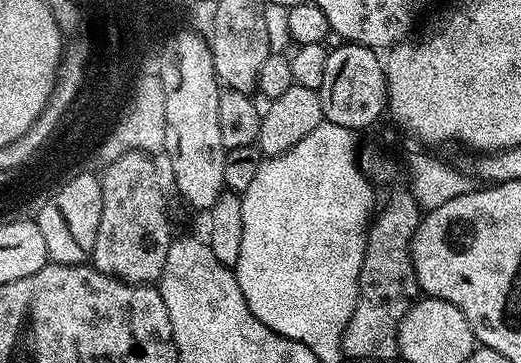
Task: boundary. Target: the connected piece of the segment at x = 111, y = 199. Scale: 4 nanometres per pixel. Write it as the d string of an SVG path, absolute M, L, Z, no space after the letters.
M143 151L128 152L107 163L106 170L100 174L102 209L92 264L125 284L153 285L161 278L172 239L170 220L166 217L166 196L150 160L153 159Z

